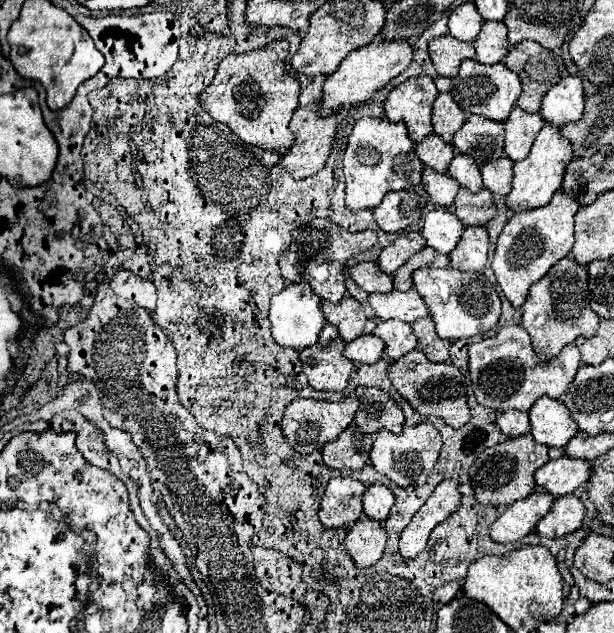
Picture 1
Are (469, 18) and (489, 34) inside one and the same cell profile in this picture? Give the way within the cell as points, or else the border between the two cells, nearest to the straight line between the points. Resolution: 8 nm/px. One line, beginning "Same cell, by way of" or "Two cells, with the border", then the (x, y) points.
Two cells, with the border (473, 42), (474, 39), (476, 39), (477, 34), (480, 32), (483, 22)

